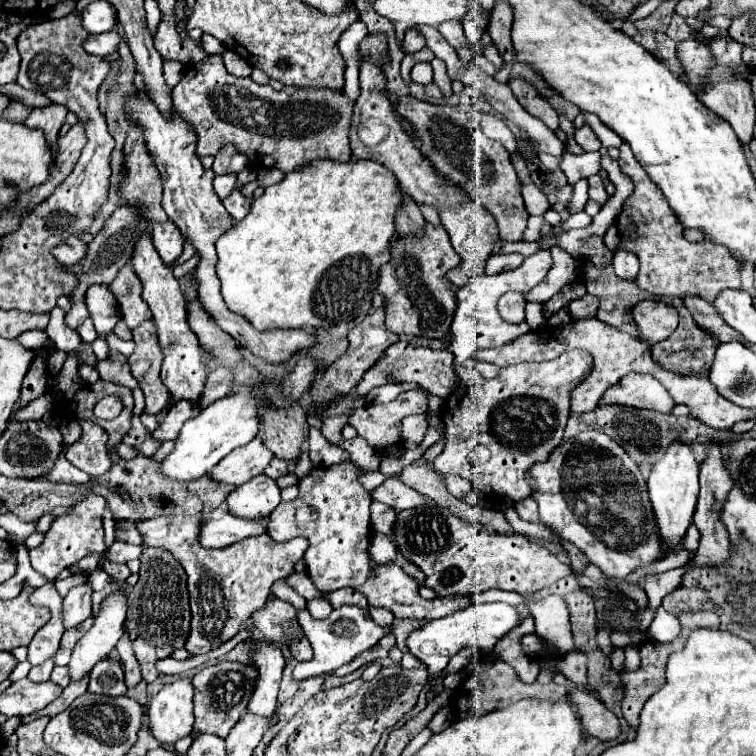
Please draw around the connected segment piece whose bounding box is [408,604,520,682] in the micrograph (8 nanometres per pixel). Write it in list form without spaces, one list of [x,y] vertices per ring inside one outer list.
[[[470,604],[468,608],[450,614],[448,618],[440,618],[424,624],[420,630],[412,632],[408,638],[408,650],[430,670],[430,682],[446,668],[448,660],[466,646],[480,648],[484,652],[492,652],[494,646],[510,634],[512,628],[520,624],[520,614],[514,606],[508,604]]]

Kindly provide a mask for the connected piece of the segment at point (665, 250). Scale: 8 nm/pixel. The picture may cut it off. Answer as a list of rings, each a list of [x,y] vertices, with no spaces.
[[[624,142],[618,158],[620,170],[634,180],[634,194],[624,202],[616,226],[620,232],[620,250],[634,252],[640,260],[640,272],[636,282],[642,290],[648,290],[652,296],[682,296],[692,294],[708,302],[714,300],[714,294],[724,288],[740,288],[740,266],[712,242],[686,242],[682,236],[682,226],[678,226],[674,212],[666,206],[666,198],[660,194],[658,186],[648,178],[638,160],[634,158],[630,146]]]

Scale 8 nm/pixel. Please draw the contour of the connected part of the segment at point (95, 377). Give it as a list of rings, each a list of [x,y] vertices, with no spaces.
[[[86,364],[79,366],[79,375],[83,383],[88,385],[96,383],[100,378],[97,370]]]

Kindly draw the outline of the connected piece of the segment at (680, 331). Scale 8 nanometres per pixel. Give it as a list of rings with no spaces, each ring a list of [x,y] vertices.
[[[666,298],[666,304],[668,304],[668,306],[674,306],[674,308],[678,310],[680,324],[678,324],[676,332],[670,336],[670,342],[658,342],[658,344],[652,346],[652,358],[654,358],[654,362],[656,362],[660,368],[670,370],[670,372],[680,374],[680,376],[708,378],[710,368],[712,368],[714,354],[716,354],[714,336],[706,334],[704,330],[700,330],[700,328],[696,326],[696,322],[690,318],[690,312],[682,306],[682,300],[680,300],[680,298]]]

